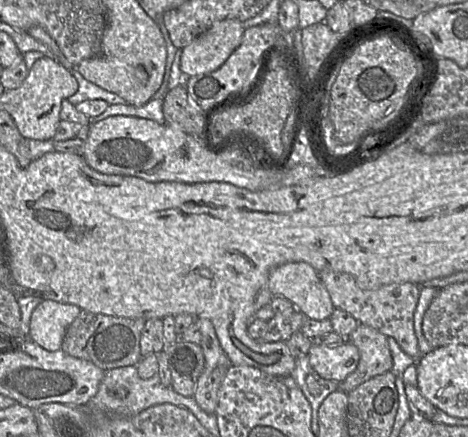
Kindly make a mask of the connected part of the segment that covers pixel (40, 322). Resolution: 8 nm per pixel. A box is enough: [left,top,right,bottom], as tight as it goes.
[29,299,80,351]

